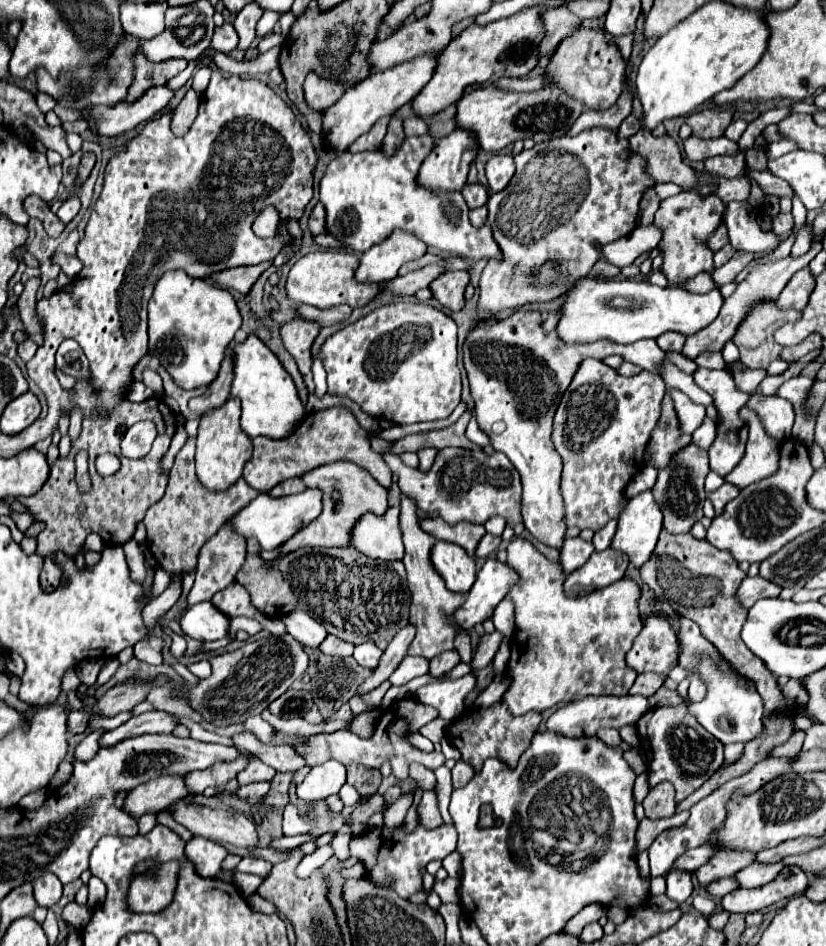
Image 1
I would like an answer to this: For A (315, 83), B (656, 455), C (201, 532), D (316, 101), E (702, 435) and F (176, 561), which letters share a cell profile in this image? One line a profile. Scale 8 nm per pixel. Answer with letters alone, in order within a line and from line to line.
A D
B
C F
E

